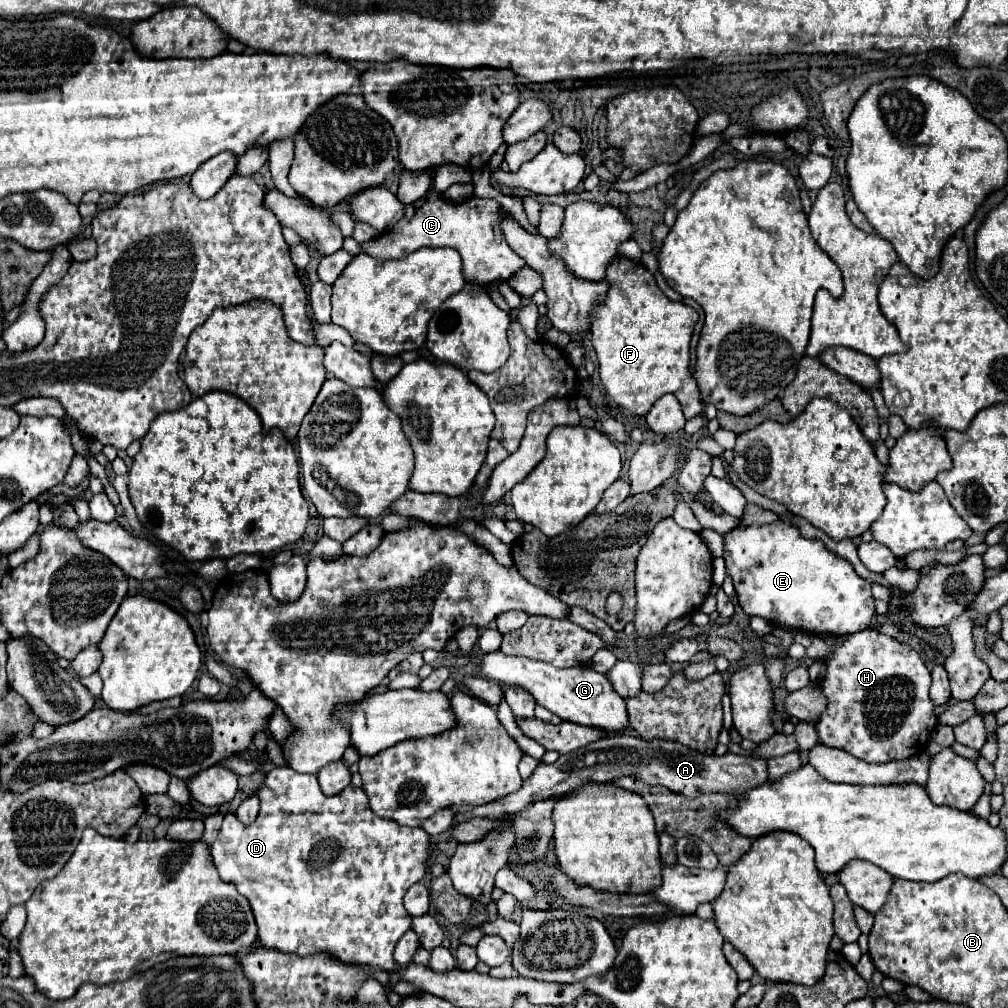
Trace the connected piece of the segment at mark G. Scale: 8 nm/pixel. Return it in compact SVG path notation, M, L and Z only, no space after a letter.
M488 652L484 654L480 662L480 676L494 680L502 686L520 686L526 692L534 696L534 700L550 710L552 714L560 716L562 720L576 722L580 726L594 726L602 730L622 730L628 724L628 712L626 702L618 692L614 690L612 682L606 674L600 674L592 668L566 668L558 670L546 662L532 660L532 658L520 658L520 656L506 656L504 652Z

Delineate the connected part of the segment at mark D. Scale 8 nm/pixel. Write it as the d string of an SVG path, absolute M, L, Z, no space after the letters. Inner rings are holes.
M280 766L280 768L274 768L272 772L268 772L258 791L260 810L254 824L246 826L238 820L235 813L228 812L224 816L216 842L210 846L220 878L232 880L236 884L238 892L248 898L248 902L254 910L256 924L258 924L258 940L268 948L278 948L282 952L294 952L298 956L308 956L308 954L326 950L346 962L362 962L362 964L378 966L382 970L394 970L394 966L396 966L396 962L392 958L394 944L400 940L402 932L410 930L410 914L404 910L402 898L404 898L406 890L414 882L418 882L426 872L426 862L430 858L430 836L422 828L410 828L410 826L402 826L394 820L374 816L368 806L368 796L362 788L348 786L344 792L340 792L336 796L326 796L326 794L322 794L322 790L318 786L316 776L302 776L298 772L290 772L290 768L286 768L286 766Z

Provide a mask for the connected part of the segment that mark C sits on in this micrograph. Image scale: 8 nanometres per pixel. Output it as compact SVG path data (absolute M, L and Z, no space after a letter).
M428 190L422 198L406 208L406 216L398 226L360 246L362 252L370 254L376 260L404 258L424 246L448 246L460 252L466 282L480 286L486 286L490 282L506 282L518 268L522 268L524 260L510 250L506 238L498 228L498 220L504 214L506 210L502 210L500 204L494 200L482 200L472 196L468 202L450 204L440 192Z

